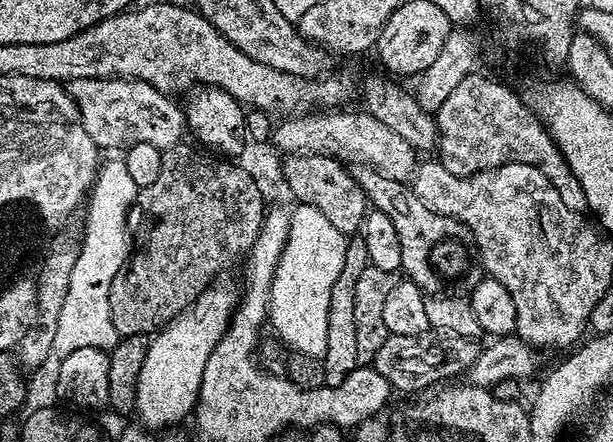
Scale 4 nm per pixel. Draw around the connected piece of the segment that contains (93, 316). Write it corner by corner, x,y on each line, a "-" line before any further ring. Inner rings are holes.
109,159
106,163
104,160
87,196
89,212
85,215
85,236
79,240
78,259
71,270
70,285
59,312
53,355
59,351
75,353
73,347
109,351
117,344
119,336
111,321
111,281
115,281
131,254
130,244
125,244
125,222
138,199
139,188
127,169
125,159

